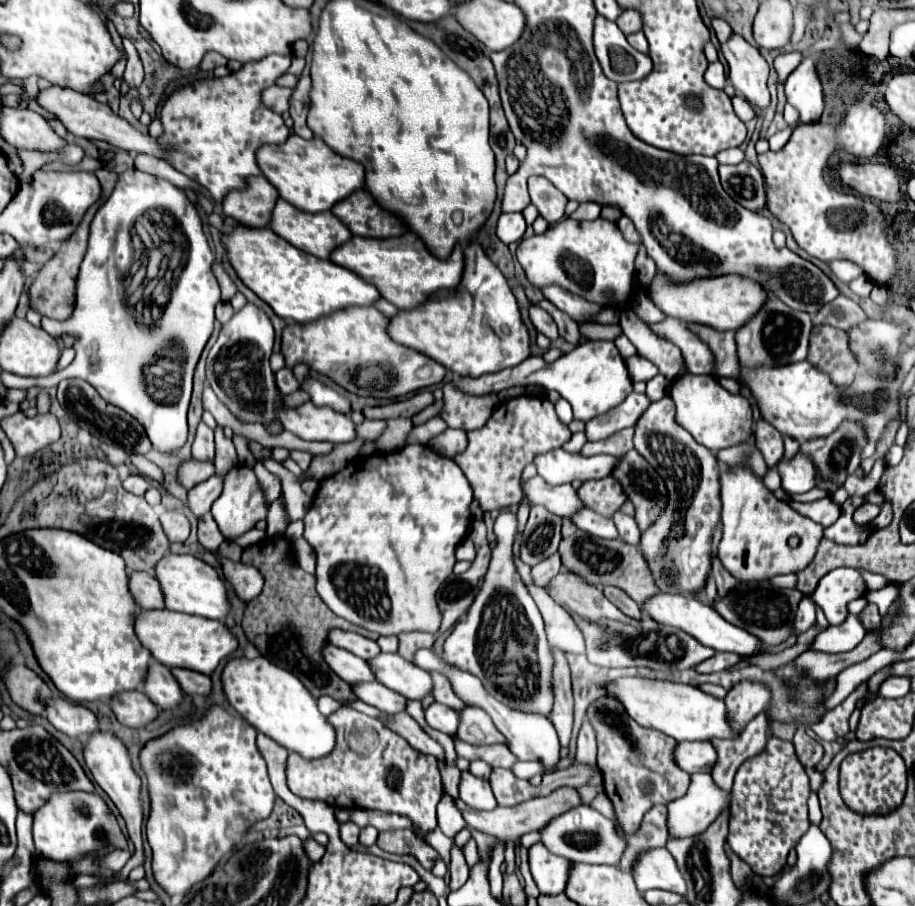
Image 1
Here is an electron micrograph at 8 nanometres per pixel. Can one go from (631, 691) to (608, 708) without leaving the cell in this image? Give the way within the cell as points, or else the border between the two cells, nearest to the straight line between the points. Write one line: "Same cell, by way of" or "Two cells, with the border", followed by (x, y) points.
Two cells, with the border (605, 695), (618, 700), (622, 704), (623, 709), (626, 710), (627, 715), (631, 719), (636, 720), (640, 726), (663, 732), (674, 738), (677, 743)

